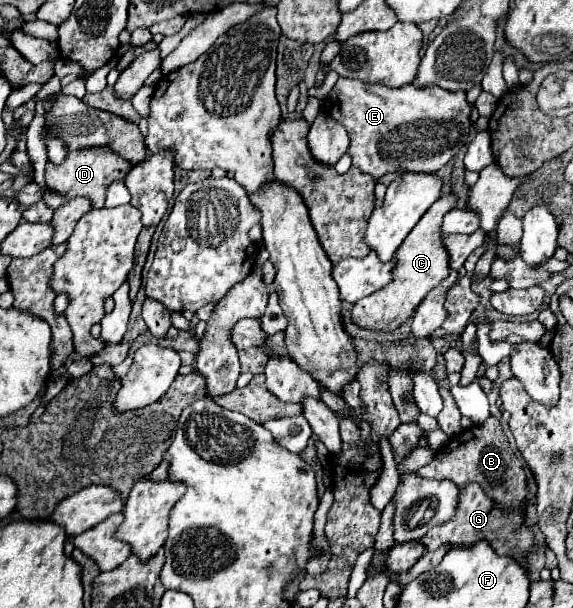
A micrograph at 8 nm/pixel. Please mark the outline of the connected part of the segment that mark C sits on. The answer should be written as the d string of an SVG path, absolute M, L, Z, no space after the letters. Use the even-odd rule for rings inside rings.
M446 194L438 198L430 206L430 210L420 218L418 226L414 226L414 230L406 236L406 240L394 254L396 266L392 270L394 274L392 282L386 288L378 290L378 294L374 294L372 298L362 298L362 302L358 302L352 308L350 316L356 326L374 332L394 332L412 316L412 312L418 308L418 302L422 302L422 298L430 292L430 286L446 278L450 268L448 268L446 252L442 250L442 242L440 242L442 232L438 230L438 224L442 224L442 214L446 214L446 210L452 210L454 206L456 206L454 194Z

